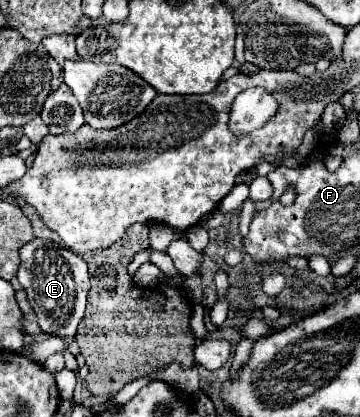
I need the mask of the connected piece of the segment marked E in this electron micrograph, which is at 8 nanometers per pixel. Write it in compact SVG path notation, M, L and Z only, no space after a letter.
M32 238L18 252L20 252L20 268L16 278L28 292L28 300L38 316L40 328L48 334L62 336L68 342L72 342L76 326L84 316L84 306L90 290L88 264L74 252L40 238Z

